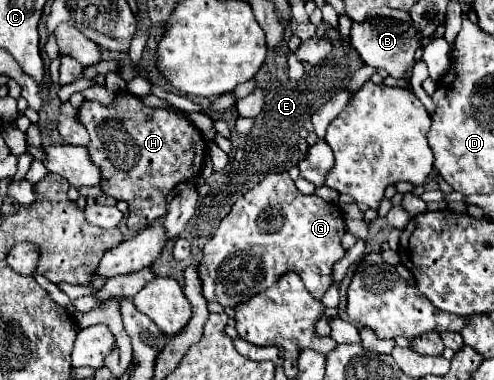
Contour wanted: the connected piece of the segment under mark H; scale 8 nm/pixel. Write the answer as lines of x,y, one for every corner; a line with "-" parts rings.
119,92
117,100
105,106
105,124
101,124
101,104
83,102
79,120
91,134
87,146
89,158
101,170
101,190
115,200
129,204
127,228
143,230
165,214
165,198
179,184
195,180
205,162
207,142
185,112
171,108
149,108
137,96

